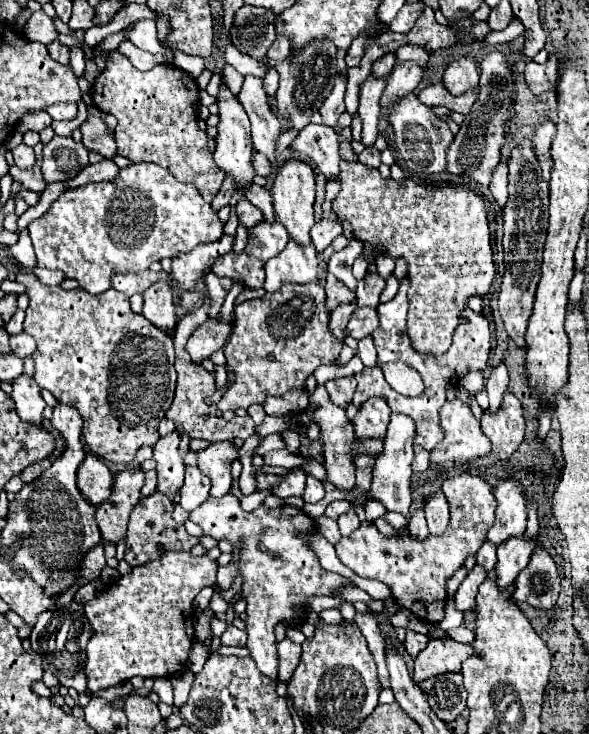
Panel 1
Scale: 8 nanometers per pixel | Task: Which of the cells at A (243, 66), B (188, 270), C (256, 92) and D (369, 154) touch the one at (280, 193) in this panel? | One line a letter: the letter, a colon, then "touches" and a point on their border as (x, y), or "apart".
A: apart
B: apart
C: touches (275, 179)
D: apart

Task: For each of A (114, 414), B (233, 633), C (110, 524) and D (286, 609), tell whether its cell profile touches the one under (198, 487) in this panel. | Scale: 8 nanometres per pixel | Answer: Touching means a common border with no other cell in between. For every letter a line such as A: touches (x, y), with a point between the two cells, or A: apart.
A: apart
B: apart
C: apart
D: touches (200, 505)

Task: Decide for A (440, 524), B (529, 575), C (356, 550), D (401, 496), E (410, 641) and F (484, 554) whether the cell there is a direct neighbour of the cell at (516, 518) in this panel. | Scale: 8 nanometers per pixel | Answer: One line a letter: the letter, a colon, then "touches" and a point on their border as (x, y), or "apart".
A: apart
B: apart
C: touches (494, 513)
D: apart
E: apart
F: touches (491, 542)

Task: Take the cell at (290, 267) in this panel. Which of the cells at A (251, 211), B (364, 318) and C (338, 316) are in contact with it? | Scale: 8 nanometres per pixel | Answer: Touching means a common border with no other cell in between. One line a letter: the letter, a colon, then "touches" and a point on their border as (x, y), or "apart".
A: apart
B: apart
C: apart

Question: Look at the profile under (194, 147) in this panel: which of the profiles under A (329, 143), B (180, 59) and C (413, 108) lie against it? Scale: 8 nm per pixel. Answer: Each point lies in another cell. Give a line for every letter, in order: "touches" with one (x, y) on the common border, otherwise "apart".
A: apart
B: touches (183, 70)
C: apart

